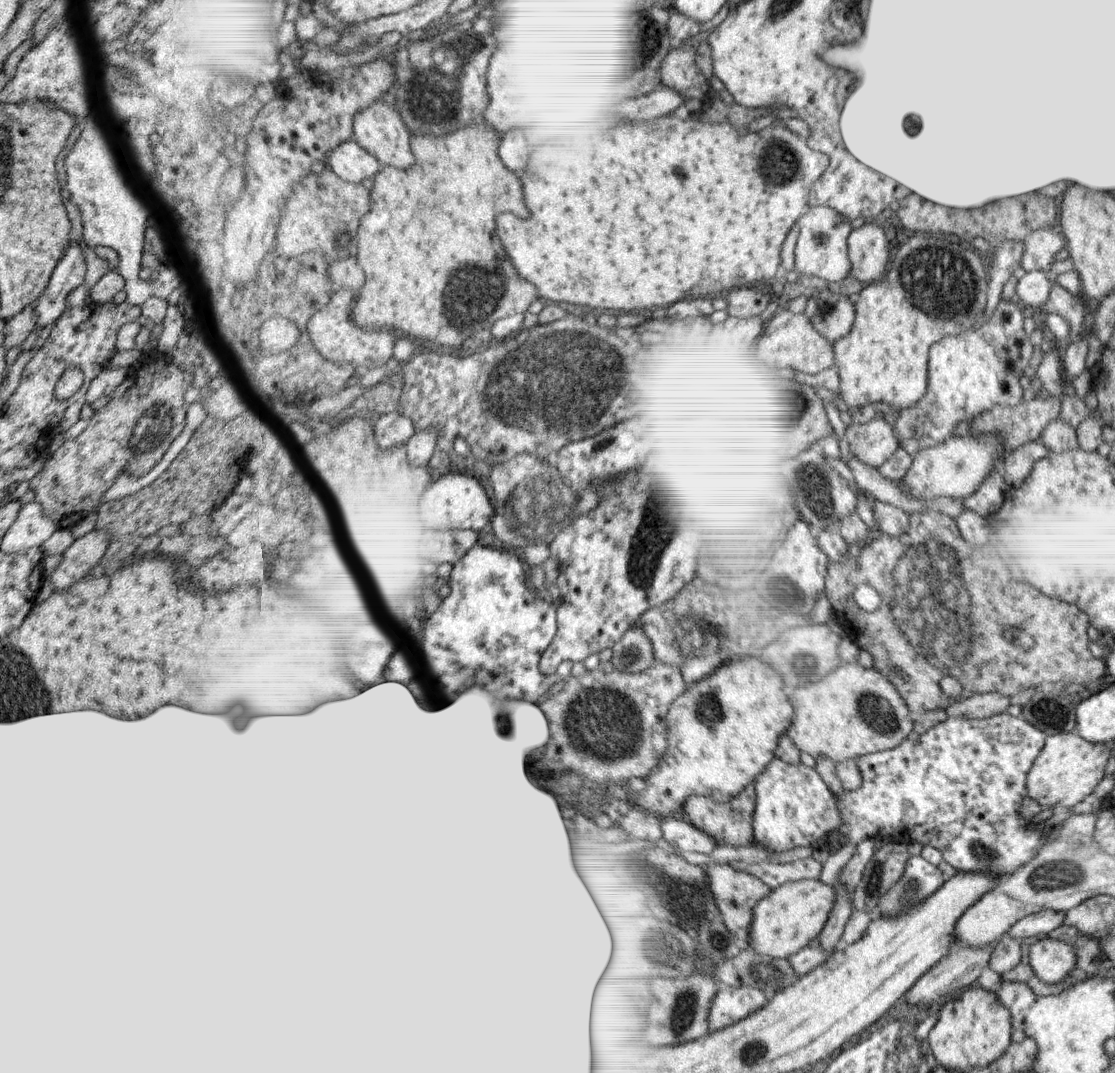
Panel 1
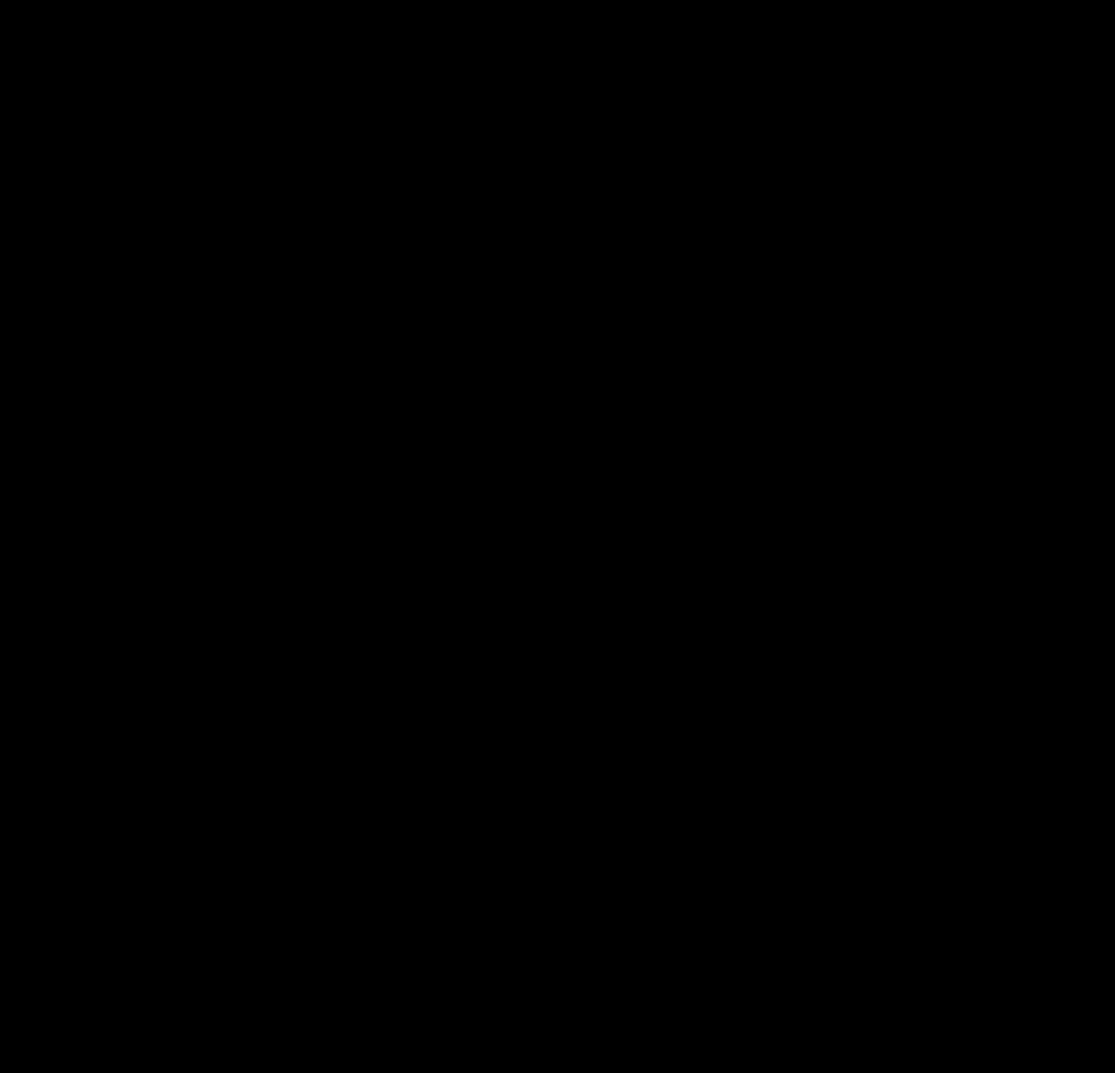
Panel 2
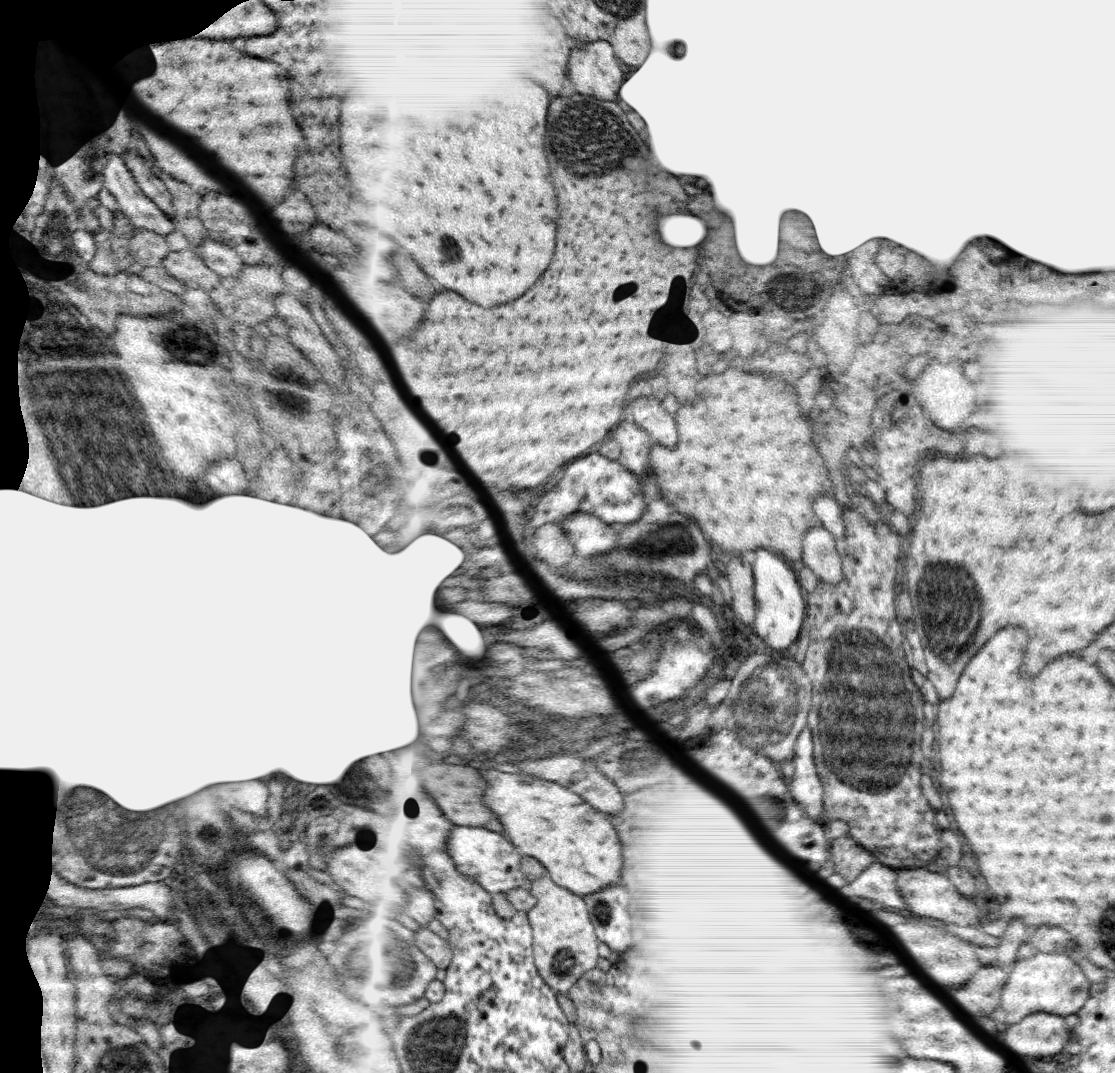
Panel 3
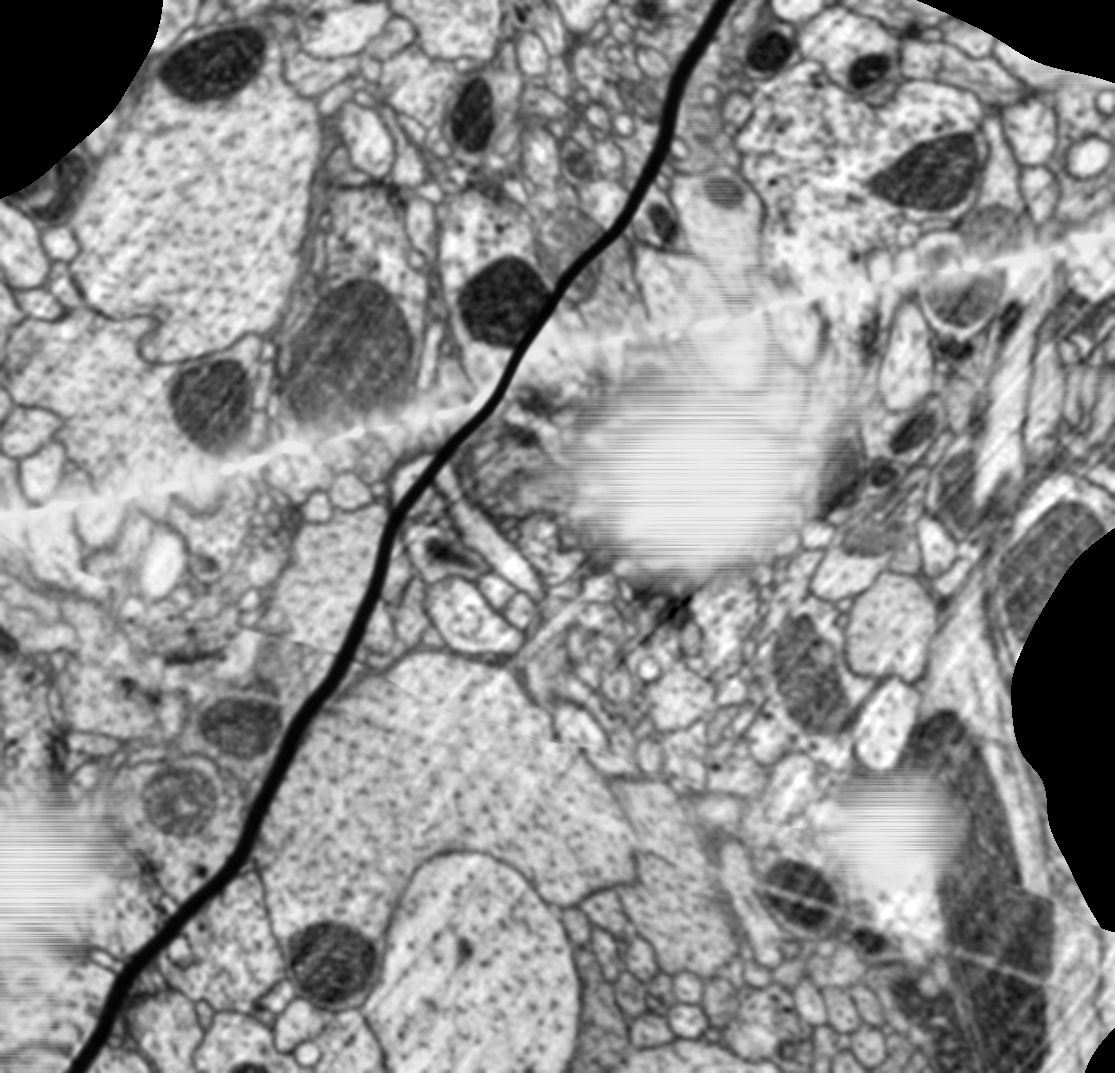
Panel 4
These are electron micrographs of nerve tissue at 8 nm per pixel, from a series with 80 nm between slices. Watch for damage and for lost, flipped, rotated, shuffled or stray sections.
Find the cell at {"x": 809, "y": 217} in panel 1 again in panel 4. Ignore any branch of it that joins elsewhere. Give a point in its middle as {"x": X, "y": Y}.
{"x": 335, "y": 26}

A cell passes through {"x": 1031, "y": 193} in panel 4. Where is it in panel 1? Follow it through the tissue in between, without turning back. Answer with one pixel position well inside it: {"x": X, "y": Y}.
{"x": 1006, "y": 955}

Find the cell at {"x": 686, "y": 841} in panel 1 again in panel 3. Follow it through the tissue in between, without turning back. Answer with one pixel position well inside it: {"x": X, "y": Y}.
{"x": 501, "y": 1022}

